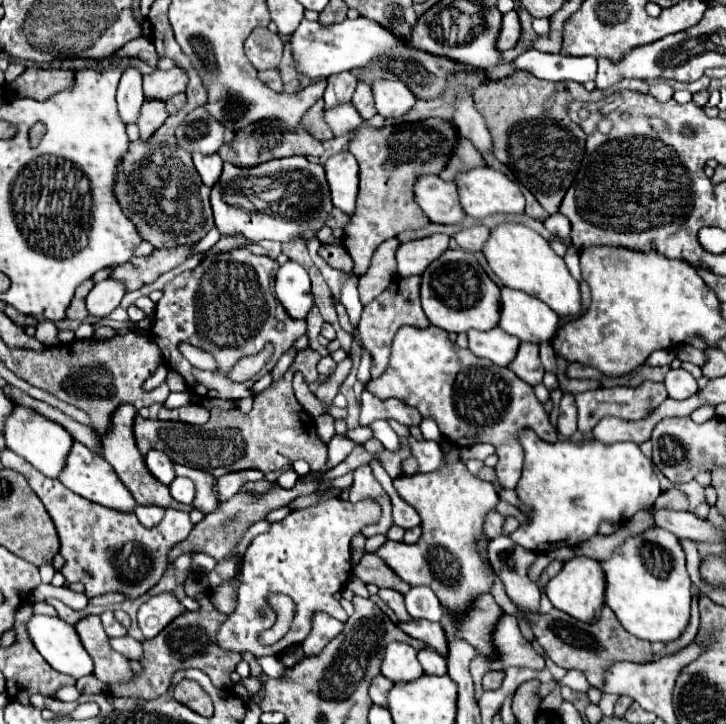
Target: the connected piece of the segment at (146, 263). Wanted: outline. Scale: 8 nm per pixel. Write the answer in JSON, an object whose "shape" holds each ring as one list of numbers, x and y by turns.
{"shape":[[180,245,174,249,156,249,148,257,134,257,122,267,112,267,110,279,116,279,118,283,122,283,126,293,136,291,148,283,154,283,160,275,178,267,188,257,192,257,194,255,192,247,194,245,186,245,186,247]]}

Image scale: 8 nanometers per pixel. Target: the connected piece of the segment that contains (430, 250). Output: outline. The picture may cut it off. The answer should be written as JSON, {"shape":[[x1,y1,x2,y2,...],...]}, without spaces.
{"shape":[[432,235,418,241,408,241,396,251,396,265,400,277,422,275,428,265,448,249,448,235]]}

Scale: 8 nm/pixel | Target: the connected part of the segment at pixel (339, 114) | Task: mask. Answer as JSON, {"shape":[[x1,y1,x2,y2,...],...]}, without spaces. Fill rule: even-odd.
{"shape":[[346,103,346,105,340,105,340,107,328,109,324,113,324,119,326,119,326,123,330,125,330,129,332,129,332,133,336,137,348,135,350,131,358,129,358,125,364,125,360,113,354,109,352,103]]}

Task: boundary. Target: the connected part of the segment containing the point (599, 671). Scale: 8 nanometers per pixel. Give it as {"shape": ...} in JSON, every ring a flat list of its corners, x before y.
{"shape":[[606,605,602,609,602,617,594,625,582,623,582,621,570,617,568,613,562,613,560,609,552,609,548,615,524,611,524,615,532,623,532,631,534,631,538,643,548,653,548,657,564,669,580,669,586,675,588,683,598,689,602,689,602,677,604,677,606,669,610,669,610,665,614,665,618,661,646,663,648,659,654,657,650,641,642,641,642,639,626,633,626,629,622,629,622,625,618,625,618,619,614,617,614,613,610,613,610,607,606,607]]}

